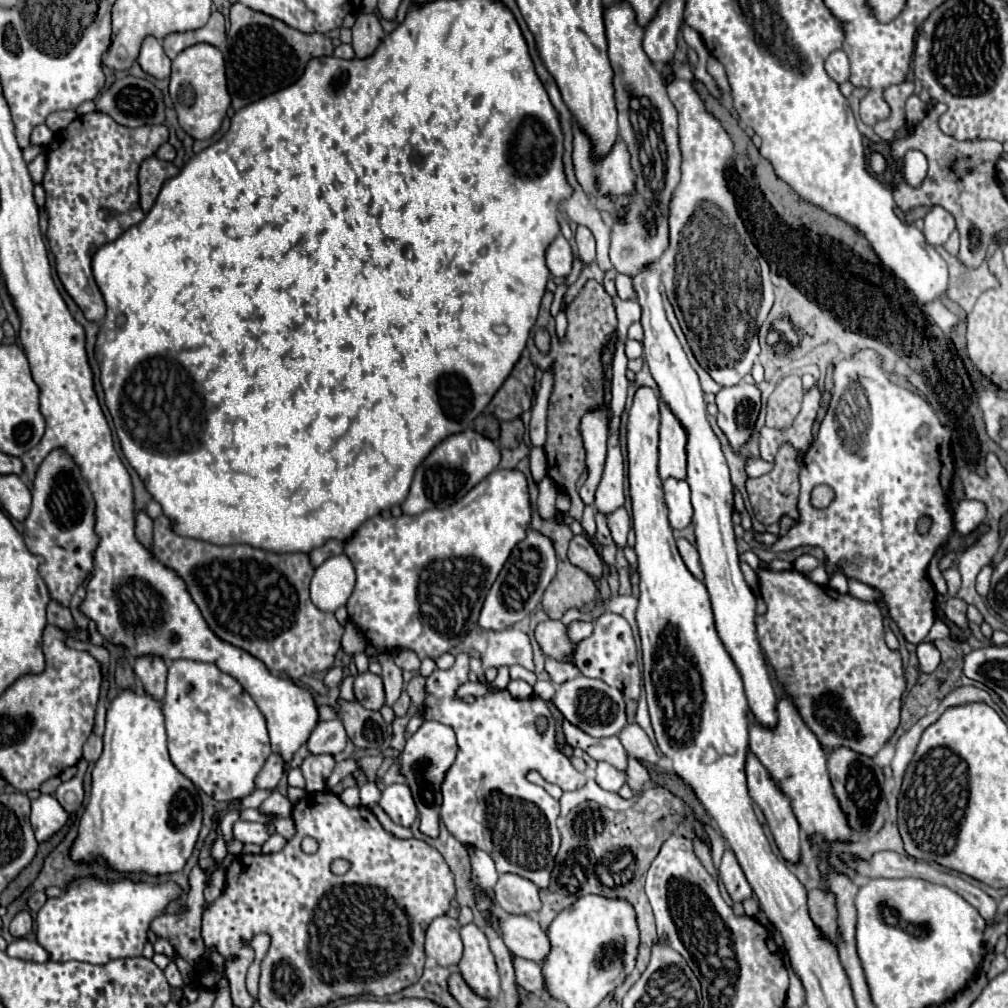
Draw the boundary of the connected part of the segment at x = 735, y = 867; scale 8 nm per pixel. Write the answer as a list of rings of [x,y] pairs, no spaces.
[[[725,850],[721,866],[719,866],[719,874],[721,874],[721,880],[723,880],[733,902],[743,902],[743,900],[751,898],[753,890],[751,890],[745,874],[731,850]]]

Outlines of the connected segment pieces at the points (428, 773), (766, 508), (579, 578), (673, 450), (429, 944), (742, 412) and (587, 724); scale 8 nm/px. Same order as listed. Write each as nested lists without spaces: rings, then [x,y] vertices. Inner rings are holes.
[[[425,720],[419,730],[407,740],[405,750],[401,754],[401,774],[405,776],[417,810],[421,814],[421,832],[427,836],[437,836],[439,834],[439,810],[441,810],[441,782],[445,772],[455,760],[457,744],[455,744],[455,734],[449,726],[435,722],[435,720]]]
[[[781,446],[777,456],[775,456],[775,468],[761,476],[761,478],[749,478],[747,480],[747,492],[749,492],[749,500],[753,506],[753,514],[759,522],[763,522],[765,526],[777,522],[783,514],[789,514],[793,520],[797,518],[797,496],[799,496],[799,462],[795,460],[797,452],[791,446]]]
[[[537,512],[533,514],[533,522],[531,524],[533,524],[533,530],[537,530],[539,534],[545,534],[553,542],[553,548],[555,548],[555,554],[557,554],[557,574],[553,576],[553,582],[549,584],[549,588],[543,594],[543,610],[545,610],[545,614],[549,618],[559,620],[565,610],[569,610],[569,608],[581,608],[581,606],[589,604],[597,596],[597,586],[591,580],[591,576],[587,576],[583,570],[575,568],[567,560],[567,542],[573,538],[571,530],[545,530],[545,520],[541,520]]]
[[[661,402],[659,412],[659,476],[661,480],[685,480],[685,428],[665,402]]]
[[[449,916],[435,918],[425,936],[425,954],[435,958],[439,966],[453,966],[461,960],[463,944],[459,938],[459,922]]]
[[[735,384],[721,388],[717,394],[719,428],[727,436],[731,448],[739,452],[751,438],[761,410],[761,392],[755,384]]]
[[[577,676],[575,680],[569,680],[561,684],[553,698],[555,706],[561,710],[565,720],[581,728],[583,732],[595,736],[595,738],[605,738],[605,736],[617,736],[623,726],[627,724],[625,718],[625,702],[623,694],[617,688],[607,686],[603,680],[587,678],[587,676]]]

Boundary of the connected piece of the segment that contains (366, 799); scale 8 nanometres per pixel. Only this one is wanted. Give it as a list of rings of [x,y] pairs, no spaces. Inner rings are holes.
[[[367,782],[365,786],[361,786],[361,804],[363,806],[373,806],[375,802],[379,802],[379,798],[381,798],[381,792],[375,782]]]

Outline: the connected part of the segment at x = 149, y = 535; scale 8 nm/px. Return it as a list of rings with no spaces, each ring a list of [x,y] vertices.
[[[145,510],[137,512],[135,534],[137,534],[137,540],[139,540],[145,548],[151,548],[151,542],[153,542],[153,520],[149,518],[149,514],[147,514]]]

